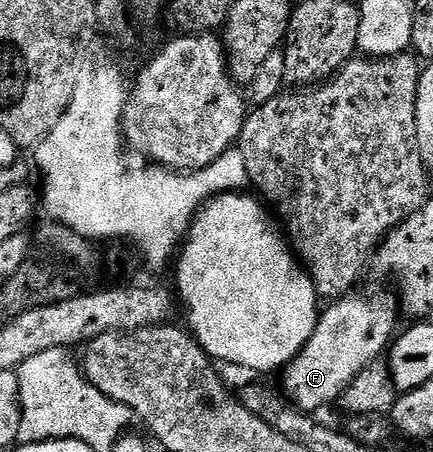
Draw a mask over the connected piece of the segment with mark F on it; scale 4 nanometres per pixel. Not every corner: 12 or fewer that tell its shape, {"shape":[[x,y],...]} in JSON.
{"shape":[[346,294],[283,369],[303,412],[390,347],[396,299]]}

